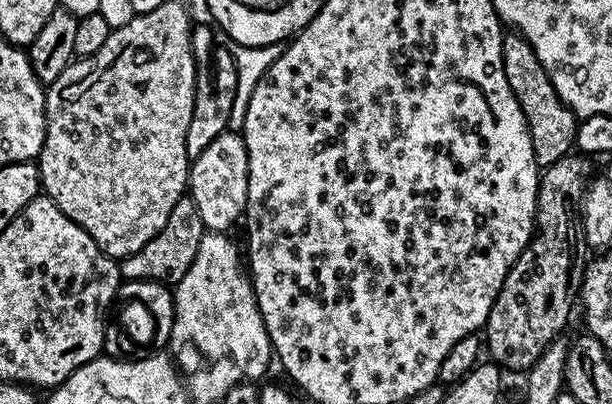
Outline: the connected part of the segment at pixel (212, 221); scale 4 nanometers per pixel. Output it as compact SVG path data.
M225 131L189 164L189 195L201 214L201 222L207 232L230 233L235 223L240 223L247 207L249 186L249 162L242 135Z

